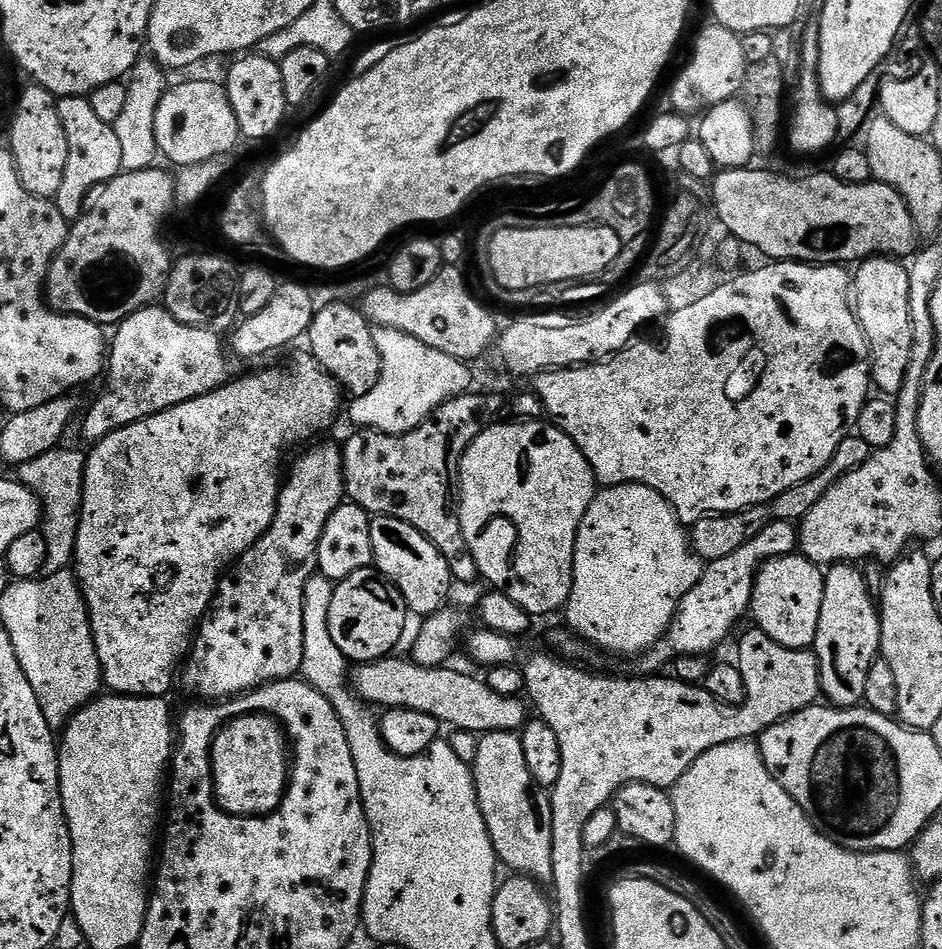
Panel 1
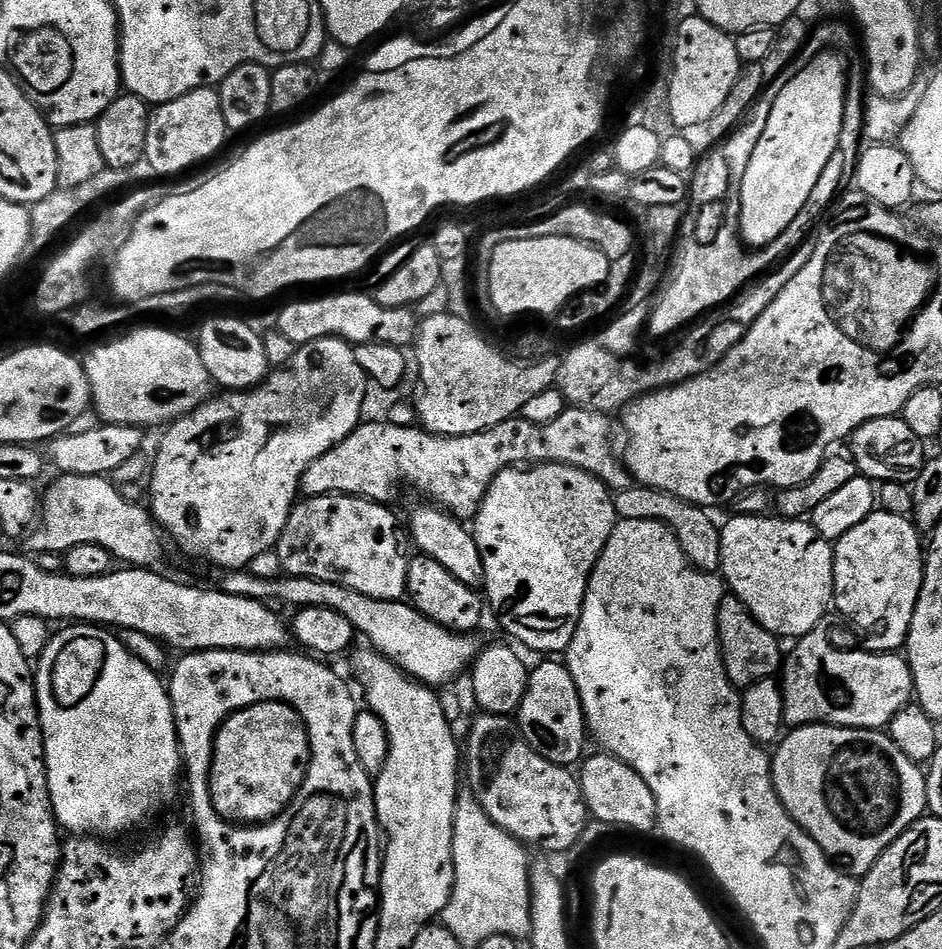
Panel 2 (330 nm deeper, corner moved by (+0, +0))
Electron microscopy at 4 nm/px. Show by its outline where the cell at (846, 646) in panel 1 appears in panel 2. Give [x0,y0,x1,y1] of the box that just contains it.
[832,510,926,653]

